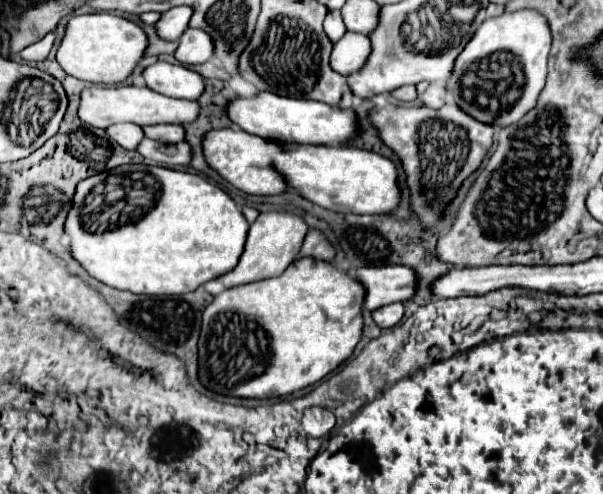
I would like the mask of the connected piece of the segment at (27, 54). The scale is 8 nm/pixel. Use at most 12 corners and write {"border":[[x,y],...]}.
{"border":[[53,34],[19,52],[25,62],[43,60],[53,48]]}

